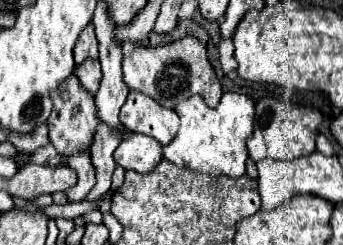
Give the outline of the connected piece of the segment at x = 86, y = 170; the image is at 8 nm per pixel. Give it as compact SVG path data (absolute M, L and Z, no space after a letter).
M82 153L82 155L72 155L68 157L68 165L72 169L76 169L78 173L78 183L70 189L66 189L66 197L68 197L68 203L76 203L76 201L84 201L86 195L92 191L92 187L96 185L96 169L90 161L90 155L88 153Z

